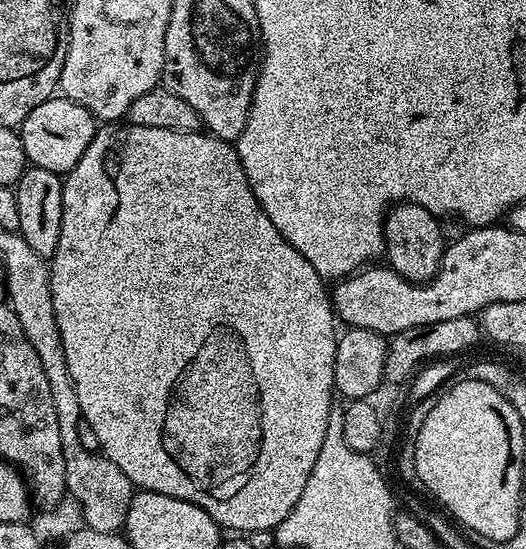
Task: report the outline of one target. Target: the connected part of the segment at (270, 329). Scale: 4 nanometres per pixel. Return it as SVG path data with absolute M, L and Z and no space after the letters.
M107 124L96 129L89 148L85 148L85 156L77 160L77 164L63 178L63 215L61 216L61 236L57 240L57 252L50 259L51 291L53 292L53 312L57 316L57 328L61 332L61 344L65 348L65 364L69 364L69 376L73 376L73 384L77 388L77 404L81 404L83 421L97 432L99 450L125 476L129 476L132 487L139 490L161 492L165 496L173 496L177 500L185 500L189 504L197 504L213 516L220 527L231 529L231 532L251 532L247 530L274 531L276 526L293 512L297 500L301 500L301 491L309 480L309 472L313 472L313 464L317 464L317 456L321 452L321 444L325 444L325 432L329 428L329 412L336 397L335 388L335 357L339 334L337 315L331 300L328 283L315 271L313 264L273 228L273 220L265 216L257 196L253 196L253 188L249 188L249 180L245 176L245 168L241 168L239 153L230 142L223 142L210 132L169 132L169 128L141 128L130 124Z

